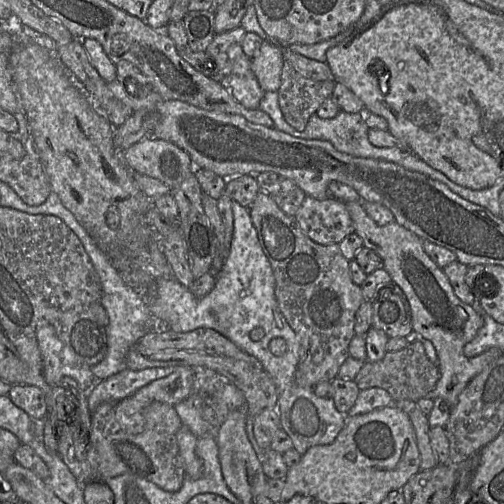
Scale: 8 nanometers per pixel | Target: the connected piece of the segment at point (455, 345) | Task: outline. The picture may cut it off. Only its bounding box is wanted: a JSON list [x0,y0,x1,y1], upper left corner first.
[345,202,502,410]

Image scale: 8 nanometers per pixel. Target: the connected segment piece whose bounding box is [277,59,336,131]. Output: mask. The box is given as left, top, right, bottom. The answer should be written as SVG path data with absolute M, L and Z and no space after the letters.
M283 59L278 103L285 121L297 131L306 128L309 118L332 96L336 81L315 81L300 75Z

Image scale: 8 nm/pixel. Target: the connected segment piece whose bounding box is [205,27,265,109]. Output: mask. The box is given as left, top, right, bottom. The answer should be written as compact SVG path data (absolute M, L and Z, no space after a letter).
M242 27L224 33L216 34L205 50L212 60L212 74L210 78L226 88L236 101L248 109L258 109L265 91L251 69L251 59L243 52L242 41L247 31Z

